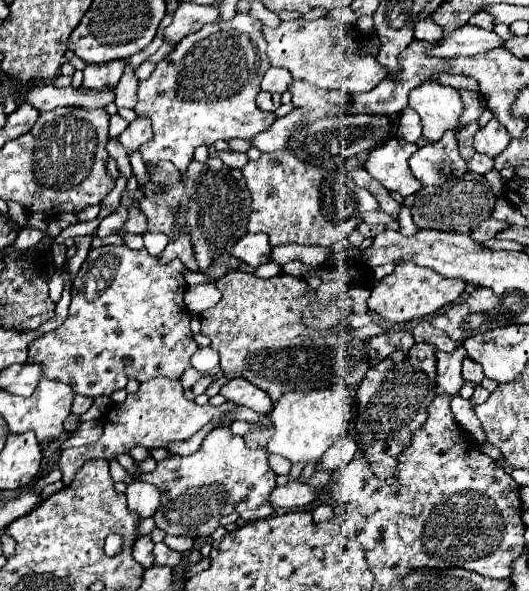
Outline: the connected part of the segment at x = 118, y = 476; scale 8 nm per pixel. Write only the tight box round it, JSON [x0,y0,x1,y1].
[109,460,135,484]

